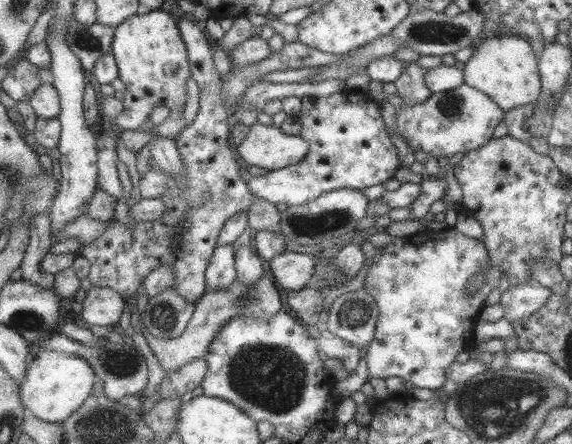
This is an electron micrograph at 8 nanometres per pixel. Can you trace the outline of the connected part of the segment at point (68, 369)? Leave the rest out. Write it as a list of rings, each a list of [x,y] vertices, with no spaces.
[[[40,351],[32,359],[19,384],[19,399],[26,413],[49,423],[67,419],[89,397],[95,376],[86,361],[70,353]]]

